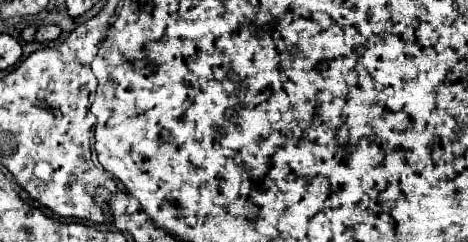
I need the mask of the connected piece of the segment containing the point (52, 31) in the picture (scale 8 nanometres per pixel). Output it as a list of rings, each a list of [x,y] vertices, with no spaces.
[[[42,25],[42,27],[36,31],[36,41],[40,41],[40,43],[54,41],[54,39],[58,39],[60,31],[62,31],[62,29],[60,29],[58,25]]]

